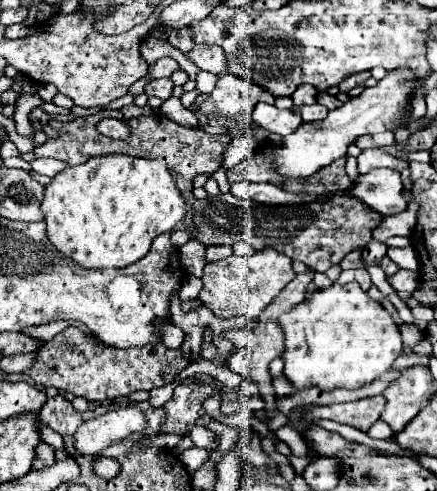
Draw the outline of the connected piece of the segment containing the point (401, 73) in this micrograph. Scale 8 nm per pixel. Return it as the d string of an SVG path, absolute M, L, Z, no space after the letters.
M406 67L388 71L388 75L380 79L376 87L366 87L358 97L350 97L342 107L330 111L326 119L302 123L294 133L286 135L276 149L278 173L284 177L310 177L320 167L330 165L338 157L344 157L346 147L354 143L356 137L400 129L398 123L410 119L408 95L412 91L412 79L416 79L416 75L412 75L412 71Z

